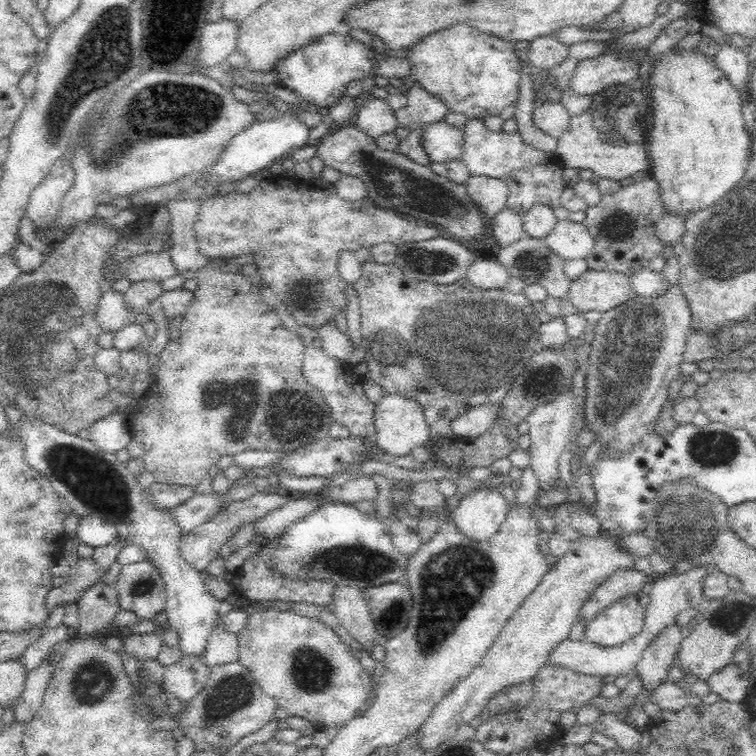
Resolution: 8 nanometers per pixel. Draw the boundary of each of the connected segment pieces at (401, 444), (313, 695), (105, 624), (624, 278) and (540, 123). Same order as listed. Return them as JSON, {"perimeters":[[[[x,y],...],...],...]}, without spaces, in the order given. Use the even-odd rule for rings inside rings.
{"perimeters":[[[[386,393],[377,403],[374,415],[375,436],[377,446],[389,456],[403,457],[410,455],[416,446],[428,444],[430,427],[424,416],[424,409],[414,399],[400,394]]],[[[265,608],[260,612],[250,612],[249,620],[244,631],[238,633],[236,636],[239,647],[238,660],[240,661],[240,664],[243,664],[249,671],[252,671],[252,675],[256,677],[256,682],[260,685],[260,688],[262,688],[265,695],[271,697],[276,702],[278,709],[284,709],[288,713],[288,717],[294,716],[306,718],[306,720],[314,723],[316,728],[339,728],[347,720],[357,717],[360,714],[360,709],[367,700],[367,696],[373,689],[370,675],[366,673],[366,669],[362,667],[360,660],[354,657],[353,651],[344,644],[341,638],[331,628],[329,628],[329,626],[321,623],[319,620],[312,620],[306,616],[301,616],[300,613],[292,612],[290,610],[281,612],[276,609]]],[[[97,583],[77,601],[79,636],[107,636],[116,632],[114,618],[119,610],[117,591],[108,584]]],[[[588,269],[585,273],[582,273],[579,277],[575,277],[570,282],[569,291],[566,296],[578,308],[579,314],[584,314],[590,310],[605,313],[634,297],[631,277],[623,272],[614,272],[611,269]]],[[[544,102],[536,104],[532,110],[532,123],[544,133],[551,134],[555,139],[569,128],[570,116],[562,104]]]]}

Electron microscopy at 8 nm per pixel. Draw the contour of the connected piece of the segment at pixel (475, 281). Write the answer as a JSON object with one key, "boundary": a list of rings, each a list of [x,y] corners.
{"boundary":[[[477,258],[466,274],[472,286],[482,291],[498,291],[510,282],[508,271],[500,261]]]}

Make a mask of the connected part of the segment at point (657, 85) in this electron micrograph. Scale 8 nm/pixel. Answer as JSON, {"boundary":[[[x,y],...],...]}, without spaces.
{"boundary":[[[672,47],[653,63],[650,80],[653,106],[648,154],[652,160],[651,174],[658,181],[657,195],[665,214],[686,218],[709,209],[742,180],[750,163],[753,135],[746,129],[738,91],[707,56]]]}

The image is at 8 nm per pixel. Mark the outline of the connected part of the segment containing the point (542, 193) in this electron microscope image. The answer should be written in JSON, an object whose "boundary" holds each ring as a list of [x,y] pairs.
{"boundary":[[[468,119],[462,130],[465,144],[461,162],[466,166],[469,176],[486,175],[507,184],[509,191],[505,202],[506,209],[510,208],[513,212],[522,214],[535,204],[544,204],[553,210],[560,207],[558,199],[566,188],[566,183],[560,166],[548,160],[548,156],[553,154],[544,154],[526,145],[517,131],[492,132],[481,119]]]}

